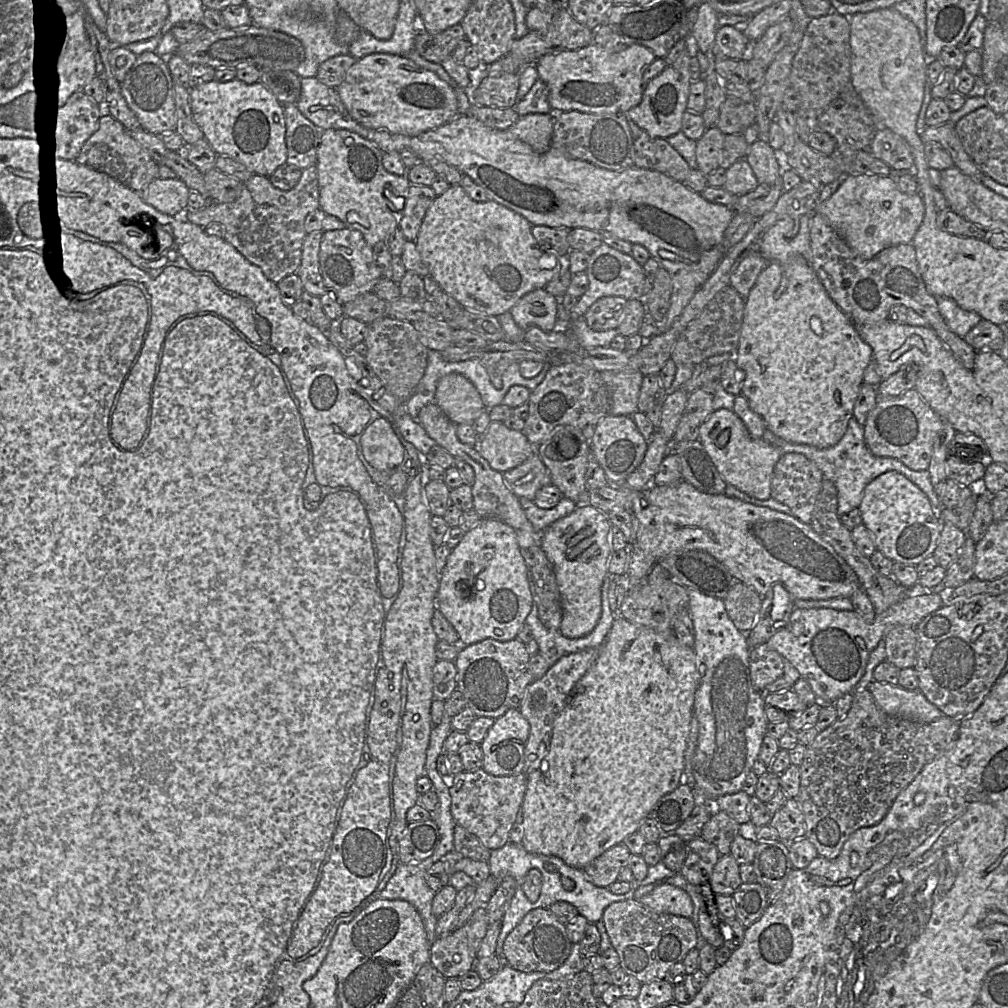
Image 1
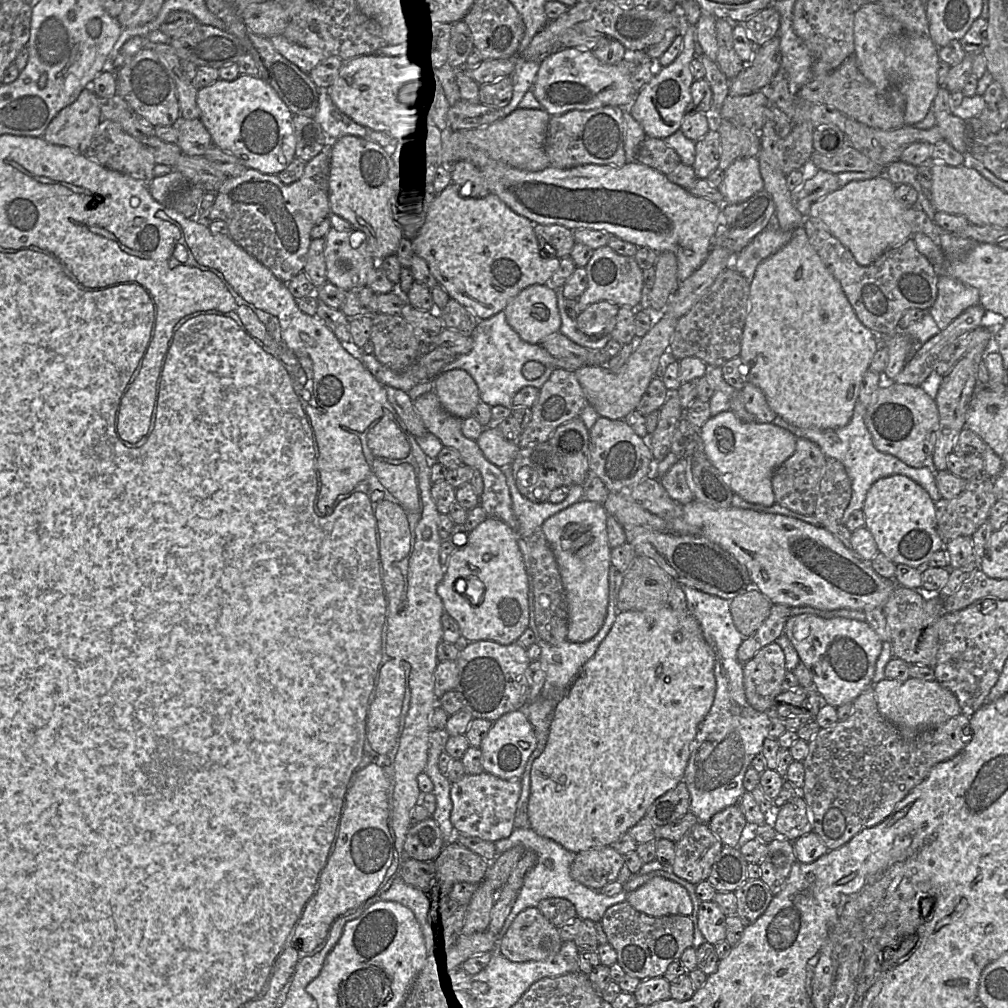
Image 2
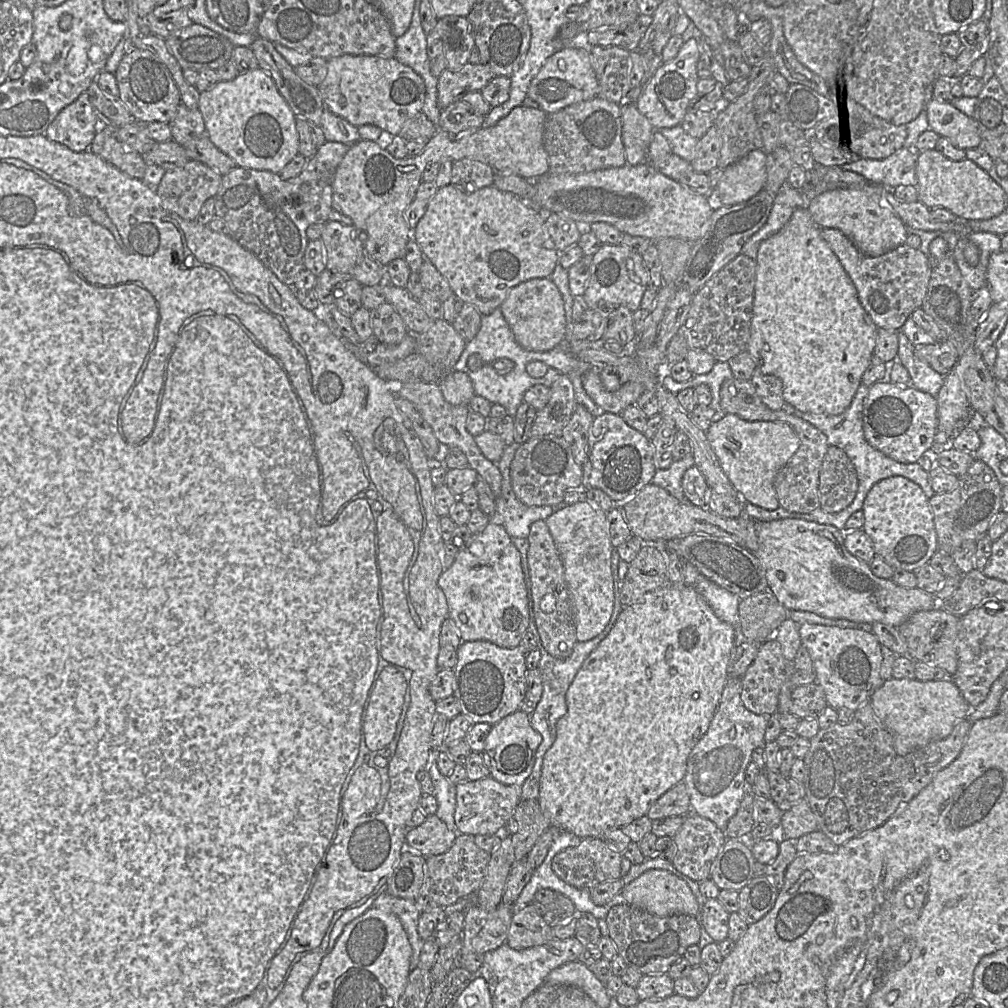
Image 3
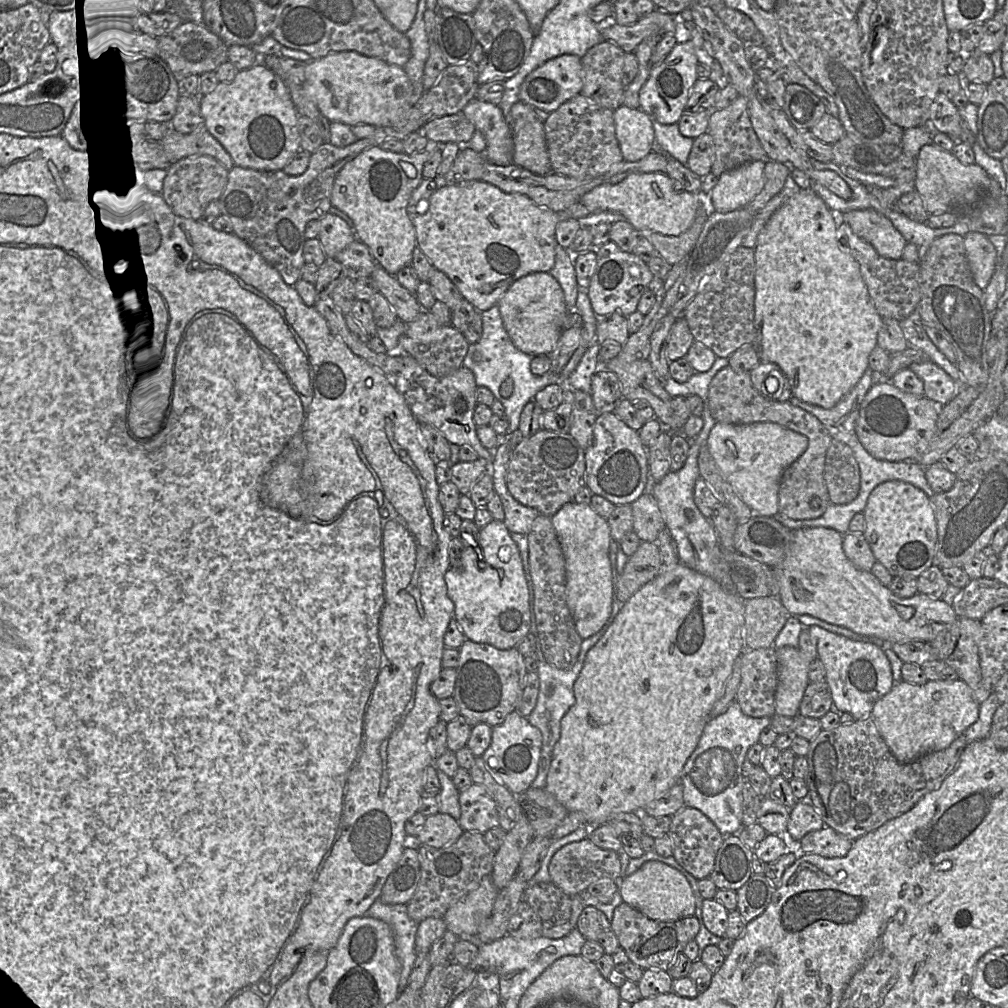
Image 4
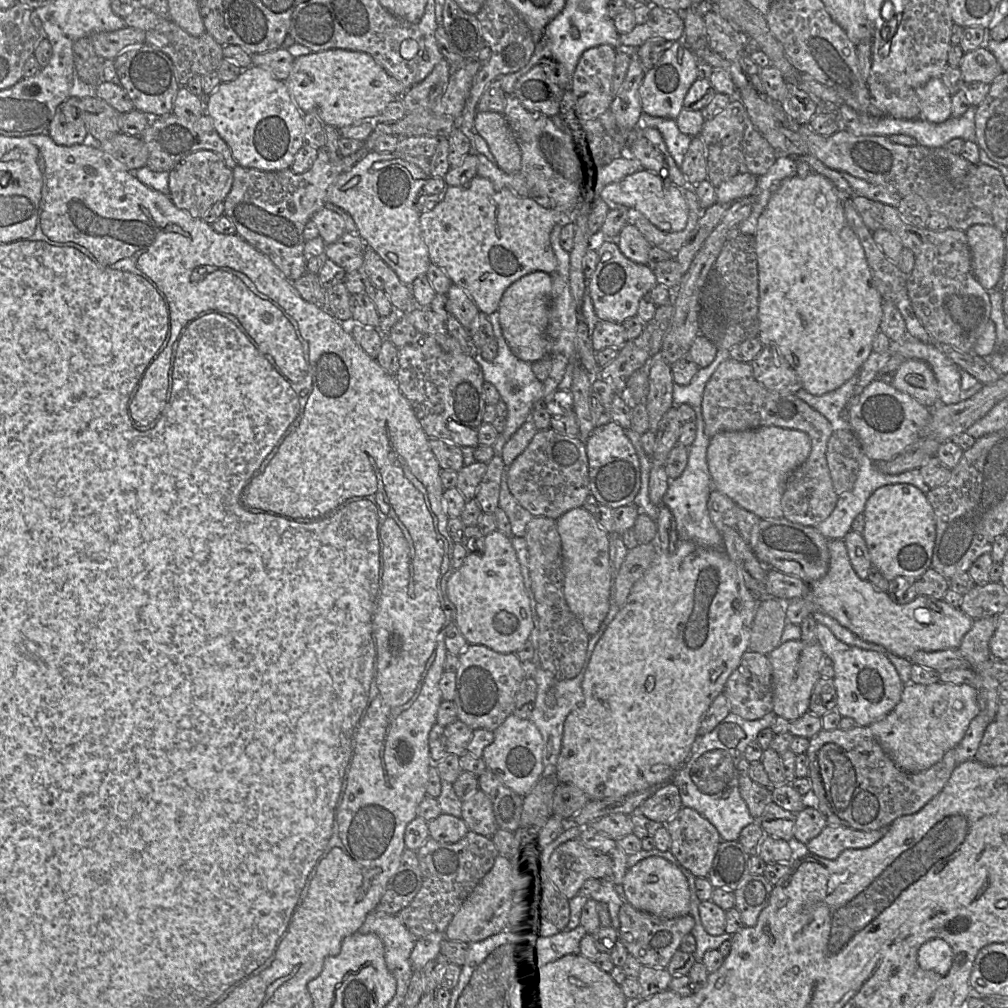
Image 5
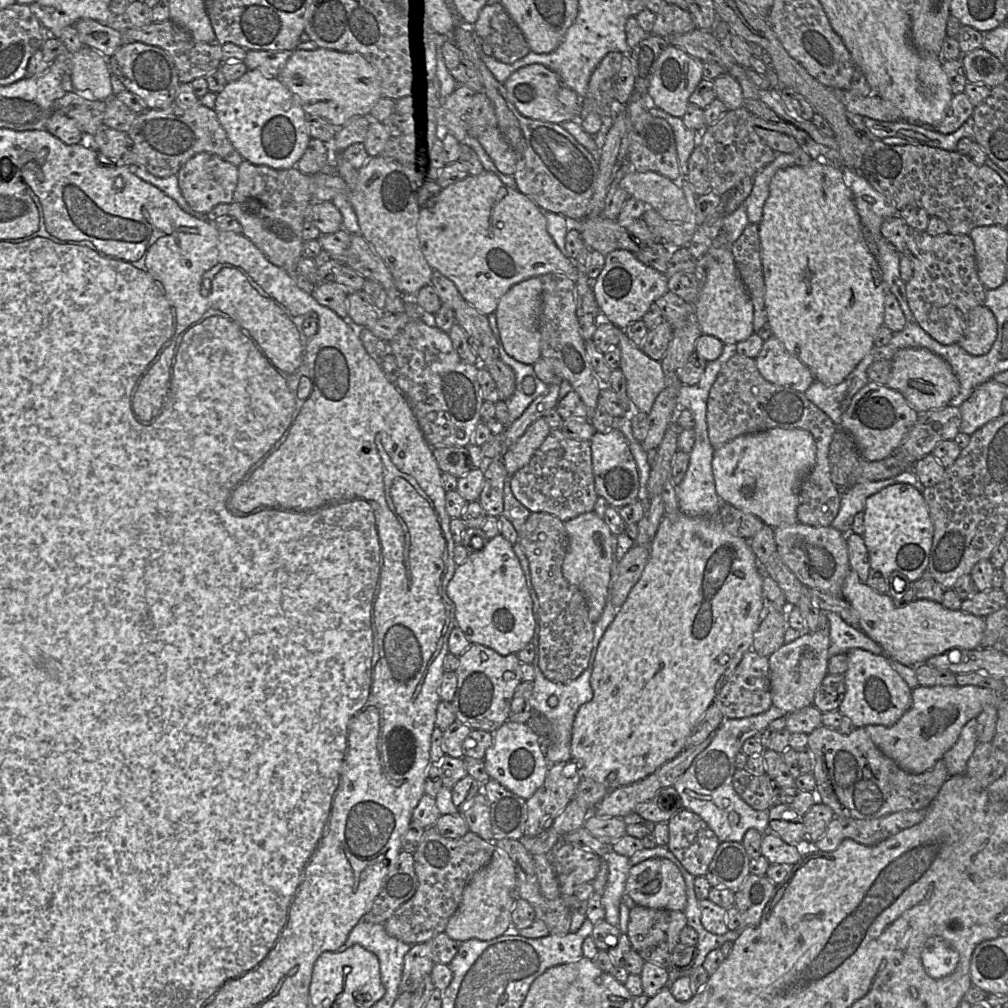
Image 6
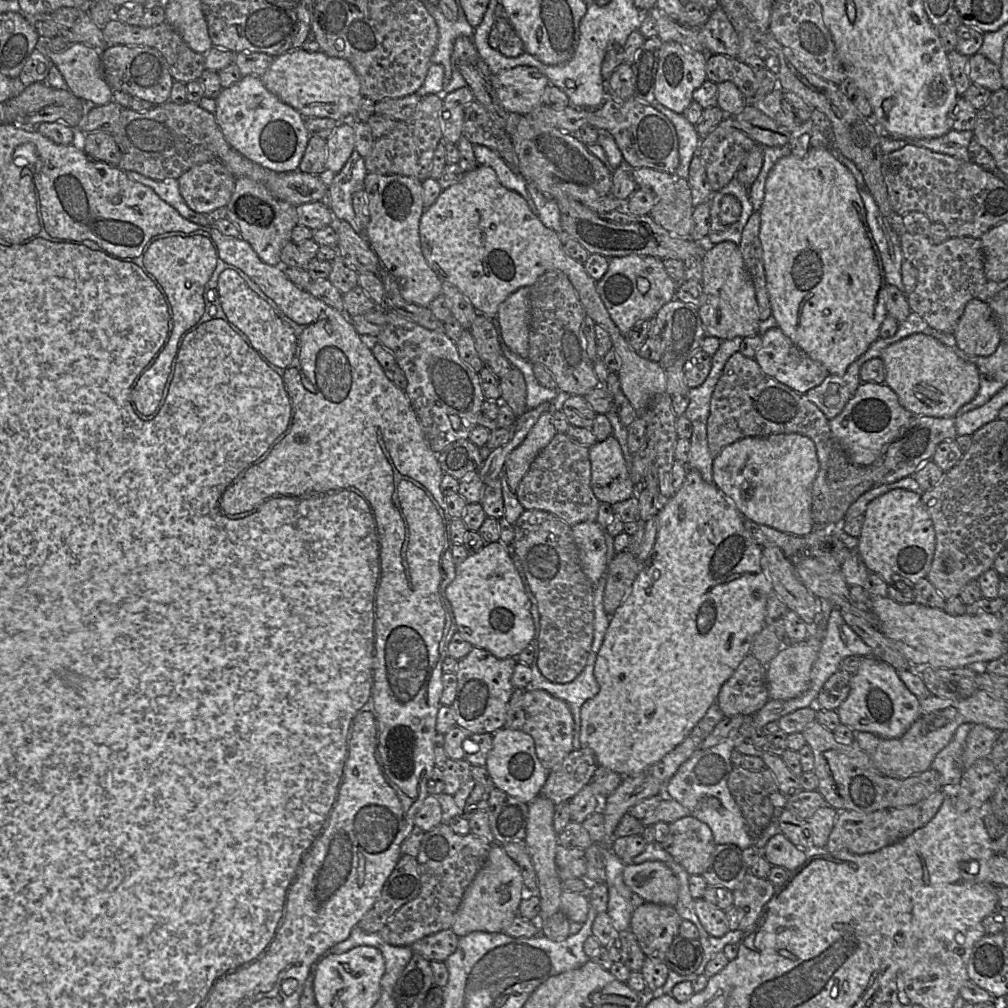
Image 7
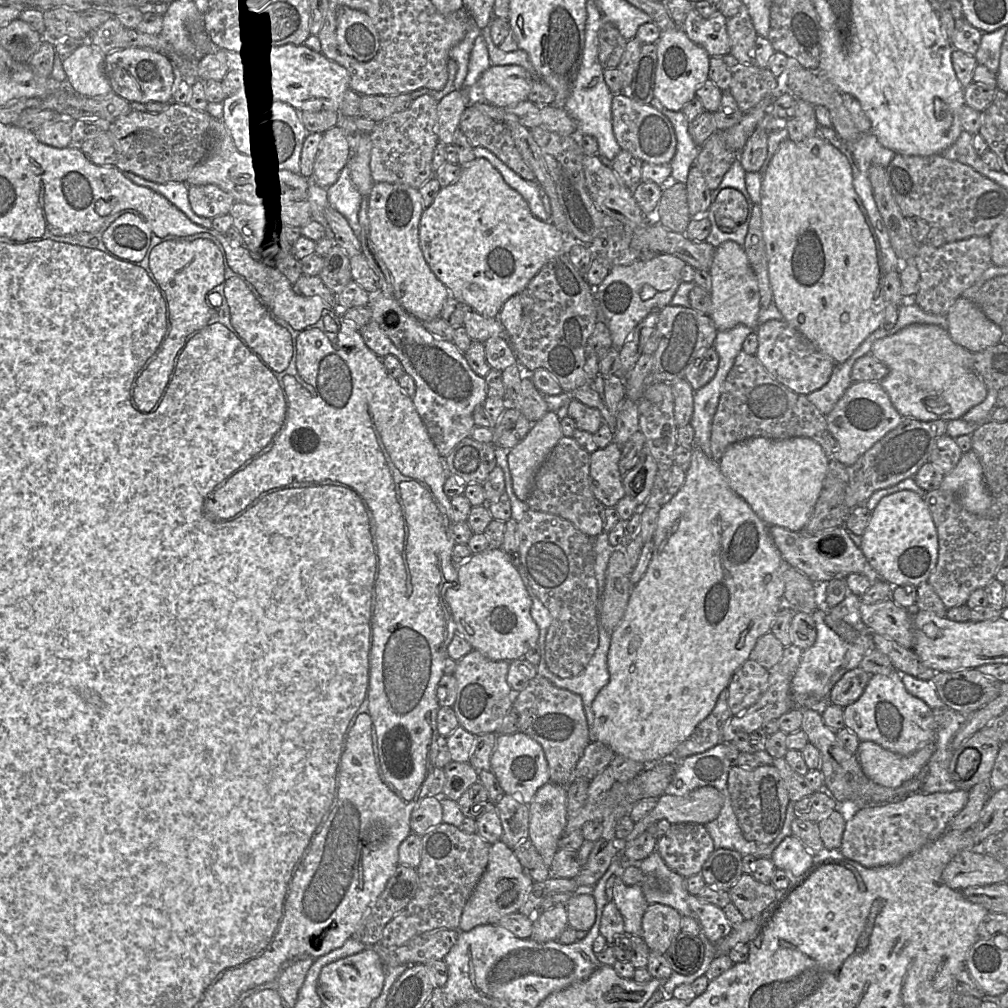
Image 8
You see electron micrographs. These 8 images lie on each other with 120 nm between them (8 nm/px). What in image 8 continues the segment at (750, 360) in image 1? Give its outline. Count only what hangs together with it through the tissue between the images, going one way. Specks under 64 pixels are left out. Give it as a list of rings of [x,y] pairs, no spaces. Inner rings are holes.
[[[819,135],[804,141],[783,141],[773,155],[761,181],[760,209],[762,235],[768,265],[768,277],[773,294],[773,303],[783,316],[783,320],[802,333],[822,353],[829,356],[835,364],[845,362],[874,331],[880,328],[885,310],[884,278],[885,269],[880,243],[868,213],[853,186],[852,169],[846,156]]]

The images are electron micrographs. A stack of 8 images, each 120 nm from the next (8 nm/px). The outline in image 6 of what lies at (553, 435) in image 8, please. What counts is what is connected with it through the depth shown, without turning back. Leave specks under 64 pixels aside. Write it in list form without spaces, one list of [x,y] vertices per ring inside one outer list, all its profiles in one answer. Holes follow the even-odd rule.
[[[539,418],[515,443],[504,450],[500,458],[509,476],[512,476],[530,461],[550,431],[551,428],[545,418]]]

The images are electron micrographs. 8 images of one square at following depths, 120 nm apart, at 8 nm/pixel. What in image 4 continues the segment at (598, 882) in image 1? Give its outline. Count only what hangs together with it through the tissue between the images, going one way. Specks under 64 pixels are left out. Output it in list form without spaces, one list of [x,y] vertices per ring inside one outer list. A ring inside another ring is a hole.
[[[588,838],[561,847],[555,852],[548,866],[551,882],[570,897],[580,894],[599,879],[621,880],[620,869],[617,852],[602,849]]]

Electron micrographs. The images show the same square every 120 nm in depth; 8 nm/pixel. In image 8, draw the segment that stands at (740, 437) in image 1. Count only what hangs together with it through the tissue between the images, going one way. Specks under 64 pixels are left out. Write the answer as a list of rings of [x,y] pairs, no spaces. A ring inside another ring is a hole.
[[[753,437],[729,445],[718,463],[729,487],[747,502],[761,521],[767,526],[779,526],[792,532],[799,532],[811,517],[826,476],[828,461],[829,458],[821,446],[810,438]]]

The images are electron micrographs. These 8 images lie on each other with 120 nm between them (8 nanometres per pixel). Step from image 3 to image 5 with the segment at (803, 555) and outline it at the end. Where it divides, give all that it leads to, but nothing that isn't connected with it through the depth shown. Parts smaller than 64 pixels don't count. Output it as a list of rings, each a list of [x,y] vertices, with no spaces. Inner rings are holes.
[[[842,539],[828,540],[828,550],[830,563],[826,575],[808,584],[806,597],[785,602],[788,623],[800,625],[805,617],[821,612],[834,618],[862,640],[881,645],[906,659],[919,650],[933,652],[959,648],[974,619],[943,599],[932,596],[917,595],[909,603],[895,603],[887,592],[877,590],[867,579],[859,578]]]

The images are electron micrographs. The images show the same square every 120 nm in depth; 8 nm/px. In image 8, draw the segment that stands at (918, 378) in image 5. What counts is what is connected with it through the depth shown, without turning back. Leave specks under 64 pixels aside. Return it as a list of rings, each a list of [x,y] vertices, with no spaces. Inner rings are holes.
[[[911,324],[901,329],[896,334],[876,340],[871,347],[870,354],[887,367],[886,376],[880,381],[881,386],[887,392],[893,406],[902,417],[913,417],[921,421],[944,420],[951,421],[961,419],[962,416],[974,406],[980,404],[987,396],[987,387],[976,372],[973,365],[973,353],[953,342],[947,330],[932,324]]]

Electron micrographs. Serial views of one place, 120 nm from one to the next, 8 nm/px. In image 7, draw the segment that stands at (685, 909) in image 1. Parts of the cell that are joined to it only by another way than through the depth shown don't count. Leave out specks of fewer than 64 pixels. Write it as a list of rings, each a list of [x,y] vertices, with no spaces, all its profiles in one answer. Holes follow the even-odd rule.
[[[646,861],[635,865],[629,863],[623,871],[623,880],[631,891],[646,903],[674,907],[679,896],[679,880],[673,871],[661,861]]]

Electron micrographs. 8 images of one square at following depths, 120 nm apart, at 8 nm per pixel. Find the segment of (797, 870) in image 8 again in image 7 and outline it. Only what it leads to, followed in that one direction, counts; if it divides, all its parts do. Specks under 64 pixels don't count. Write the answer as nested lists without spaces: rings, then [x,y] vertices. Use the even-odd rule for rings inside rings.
[[[782,833],[774,835],[763,848],[765,859],[772,866],[794,871],[807,859],[807,851],[798,848]]]

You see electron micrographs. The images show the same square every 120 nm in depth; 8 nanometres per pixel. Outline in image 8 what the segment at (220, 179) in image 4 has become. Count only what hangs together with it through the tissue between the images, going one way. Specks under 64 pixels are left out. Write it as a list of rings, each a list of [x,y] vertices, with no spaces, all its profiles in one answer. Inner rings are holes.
[[[214,184],[188,186],[188,199],[195,214],[211,220],[229,213],[234,199]]]

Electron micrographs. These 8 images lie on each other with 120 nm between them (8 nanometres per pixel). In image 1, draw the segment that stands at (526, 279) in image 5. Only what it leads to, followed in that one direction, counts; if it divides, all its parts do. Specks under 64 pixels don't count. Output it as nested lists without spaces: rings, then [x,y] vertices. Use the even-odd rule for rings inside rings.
[[[539,288],[522,296],[509,312],[517,326],[524,331],[538,327],[550,332],[559,326],[557,306],[556,297]]]

